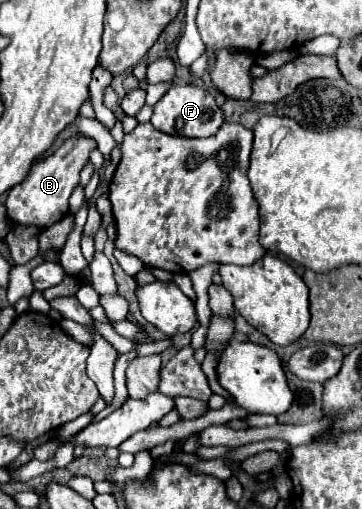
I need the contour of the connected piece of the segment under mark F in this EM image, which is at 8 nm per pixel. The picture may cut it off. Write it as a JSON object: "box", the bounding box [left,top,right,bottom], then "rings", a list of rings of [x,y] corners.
{"box":[150,85,224,137],"rings":[[[182,85],[182,87],[170,87],[164,93],[164,97],[154,105],[154,115],[150,123],[168,135],[210,137],[220,129],[220,125],[224,123],[224,117],[214,97],[206,89],[196,87],[196,85]]]}

